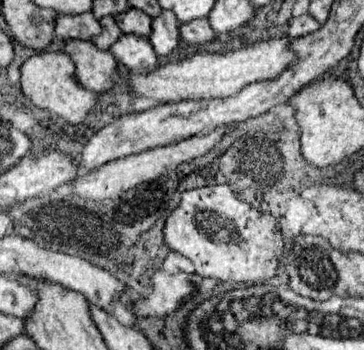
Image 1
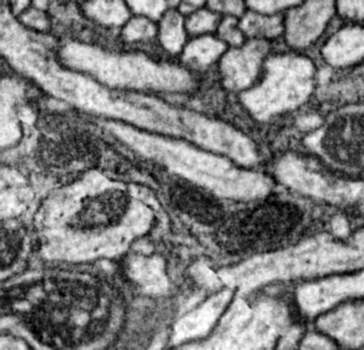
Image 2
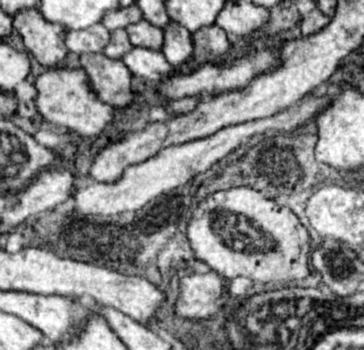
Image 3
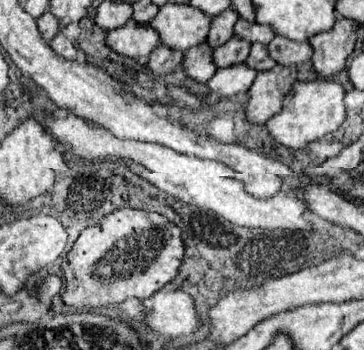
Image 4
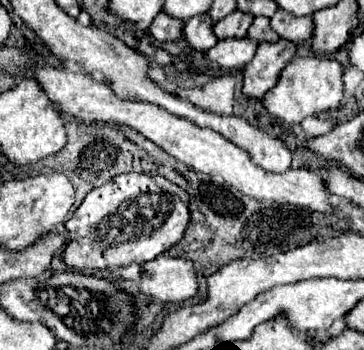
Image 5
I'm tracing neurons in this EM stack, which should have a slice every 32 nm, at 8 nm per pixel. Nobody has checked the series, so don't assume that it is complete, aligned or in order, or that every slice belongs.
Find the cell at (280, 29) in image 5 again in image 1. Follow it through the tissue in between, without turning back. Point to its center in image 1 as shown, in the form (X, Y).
(68, 27)

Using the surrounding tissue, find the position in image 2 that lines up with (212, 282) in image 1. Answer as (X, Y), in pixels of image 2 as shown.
(108, 264)

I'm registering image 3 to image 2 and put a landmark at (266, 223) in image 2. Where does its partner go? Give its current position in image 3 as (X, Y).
(88, 235)

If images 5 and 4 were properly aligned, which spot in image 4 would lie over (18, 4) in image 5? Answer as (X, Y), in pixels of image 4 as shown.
(13, 50)

